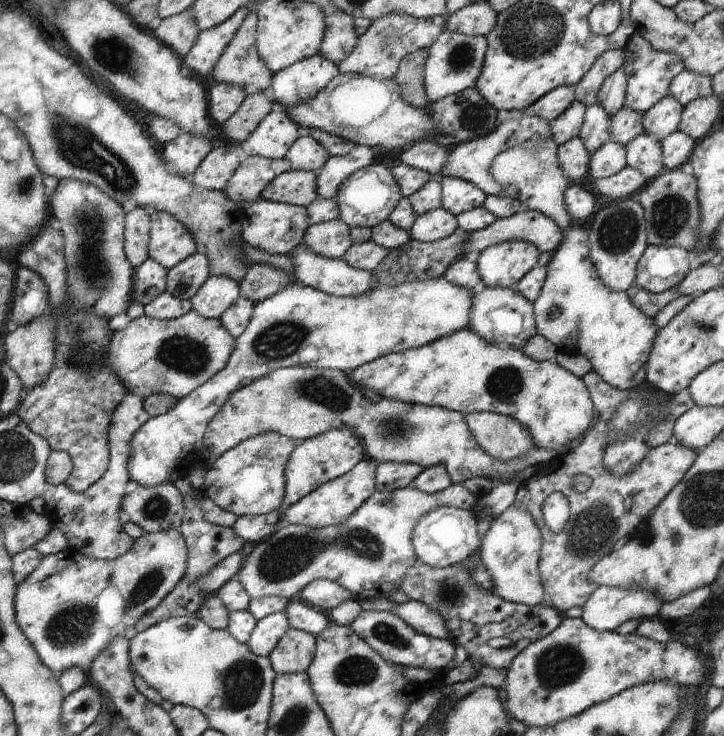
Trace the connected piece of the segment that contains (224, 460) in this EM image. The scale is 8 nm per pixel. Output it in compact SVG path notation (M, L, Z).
M266 432L240 442L206 465L202 494L220 508L239 517L264 515L279 510L285 494L286 464L296 443L275 432Z

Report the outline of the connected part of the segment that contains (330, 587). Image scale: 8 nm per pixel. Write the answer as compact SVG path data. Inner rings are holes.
M316 579L307 584L304 590L300 592L300 596L313 604L313 606L321 608L325 613L329 614L332 608L336 608L345 602L354 598L350 590L346 590L338 582L330 579Z

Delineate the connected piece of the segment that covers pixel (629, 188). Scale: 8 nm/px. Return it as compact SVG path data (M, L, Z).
M626 165L626 168L614 176L596 179L594 188L598 194L612 198L612 200L633 198L649 181L650 179L641 172L636 172L634 168Z

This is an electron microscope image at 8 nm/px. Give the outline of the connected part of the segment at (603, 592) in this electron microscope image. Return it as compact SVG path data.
M599 586L592 592L592 596L586 601L586 604L582 606L581 619L586 623L586 626L598 632L612 632L630 620L642 620L658 616L662 603L660 595L656 596L652 590L640 588L640 586L630 586L630 588Z

